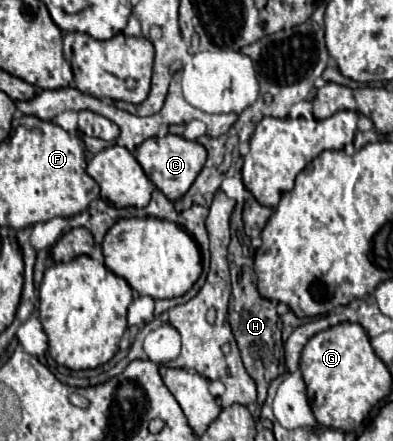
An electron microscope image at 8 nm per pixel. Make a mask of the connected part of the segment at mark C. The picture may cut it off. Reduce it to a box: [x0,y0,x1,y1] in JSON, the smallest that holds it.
[136,134,206,200]

